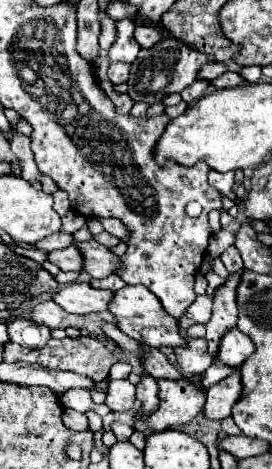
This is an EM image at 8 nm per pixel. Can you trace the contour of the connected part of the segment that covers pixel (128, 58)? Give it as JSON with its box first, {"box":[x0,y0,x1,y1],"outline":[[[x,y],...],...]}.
{"box":[109,22,141,62],"outline":[[[117,22],[117,30],[119,30],[119,36],[115,40],[115,44],[109,48],[109,58],[111,62],[133,62],[141,50],[141,46],[133,40],[133,28],[135,24],[133,22]]]}

